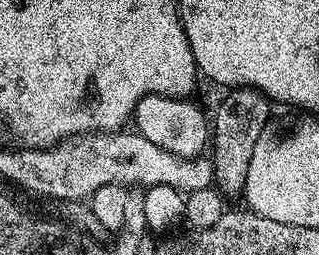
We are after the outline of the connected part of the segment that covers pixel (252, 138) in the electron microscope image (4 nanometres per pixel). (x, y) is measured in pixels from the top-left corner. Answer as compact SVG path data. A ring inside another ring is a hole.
M231 88L212 112L212 159L214 184L220 193L231 198L241 195L246 188L248 166L259 140L263 139L266 123L270 120L272 101L255 88Z

